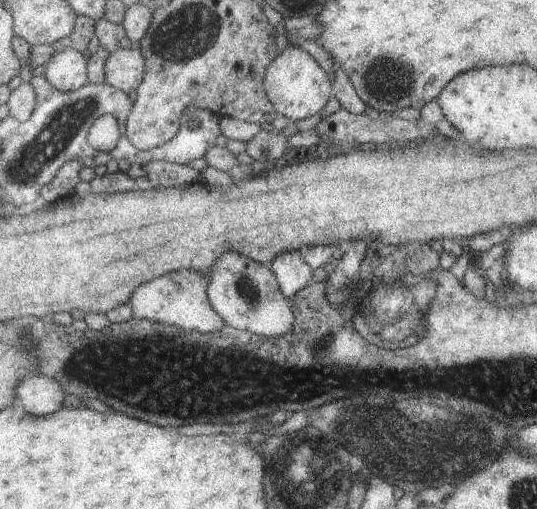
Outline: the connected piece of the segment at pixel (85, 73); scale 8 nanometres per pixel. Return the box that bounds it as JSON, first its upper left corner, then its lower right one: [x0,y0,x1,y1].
[44,48,89,92]

